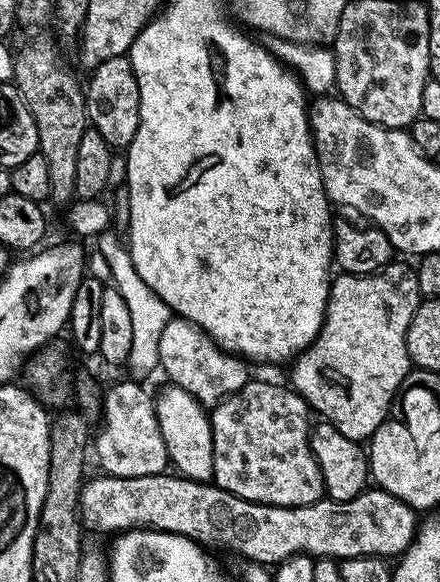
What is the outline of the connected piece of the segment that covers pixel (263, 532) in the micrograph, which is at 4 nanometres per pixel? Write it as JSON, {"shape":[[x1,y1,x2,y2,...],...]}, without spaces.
{"shape":[[170,472,134,478,114,477,105,474,89,477,82,486,79,518,85,531,124,532,128,529,147,528,166,533,184,535,200,544,218,542,240,554,247,561,265,566,281,565,297,554,308,554,313,558,344,559,359,558,362,555,392,558,404,554,420,525,415,509,398,497,379,488,370,488,351,501,332,501,323,498,306,506,261,505,244,500,226,489,220,489,212,482,196,482]]}

